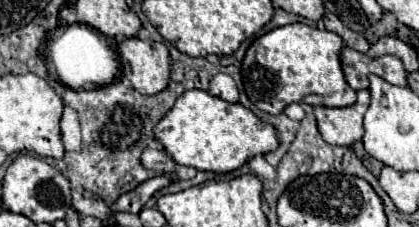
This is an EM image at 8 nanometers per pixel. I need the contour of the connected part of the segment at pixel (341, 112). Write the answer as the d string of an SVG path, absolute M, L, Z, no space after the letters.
M358 90L358 98L352 106L344 108L324 108L318 106L314 108L318 132L328 144L334 146L352 146L356 140L362 138L364 128L362 120L370 104L370 92L368 90Z

